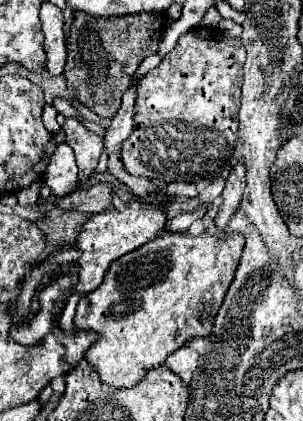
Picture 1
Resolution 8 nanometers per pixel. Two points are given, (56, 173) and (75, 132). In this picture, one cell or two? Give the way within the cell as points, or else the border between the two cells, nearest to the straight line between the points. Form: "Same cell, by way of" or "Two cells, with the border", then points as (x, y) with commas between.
Two cells, with the border (65, 142), (72, 148), (72, 151), (74, 152), (76, 165), (78, 168), (78, 184), (81, 186)

